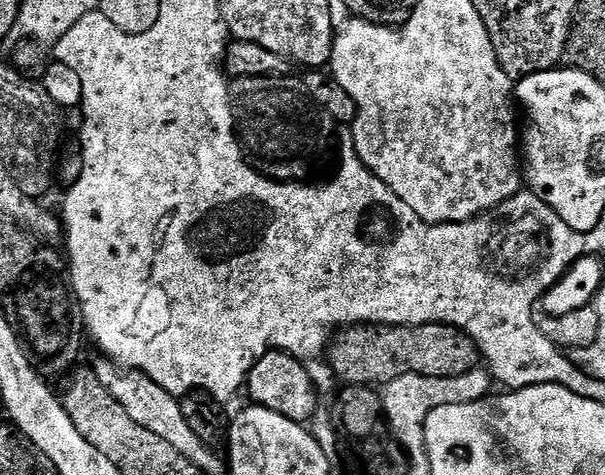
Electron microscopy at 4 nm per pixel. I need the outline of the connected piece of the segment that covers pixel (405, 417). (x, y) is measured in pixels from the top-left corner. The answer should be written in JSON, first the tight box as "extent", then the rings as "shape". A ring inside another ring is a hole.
{"extent":[381,367,493,455],"shape":[[[480,367],[473,371],[465,371],[465,375],[452,377],[426,377],[425,375],[401,375],[393,379],[393,383],[382,386],[381,400],[383,402],[383,416],[387,419],[387,426],[395,442],[408,453],[415,455],[420,452],[421,443],[425,439],[425,423],[437,407],[449,407],[461,403],[481,401],[492,392],[493,378],[486,368]]]}

